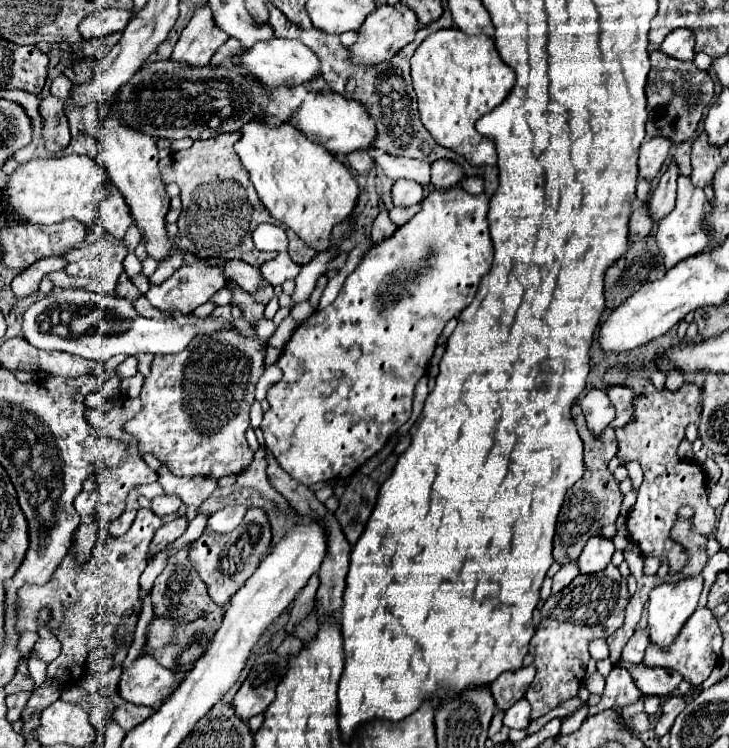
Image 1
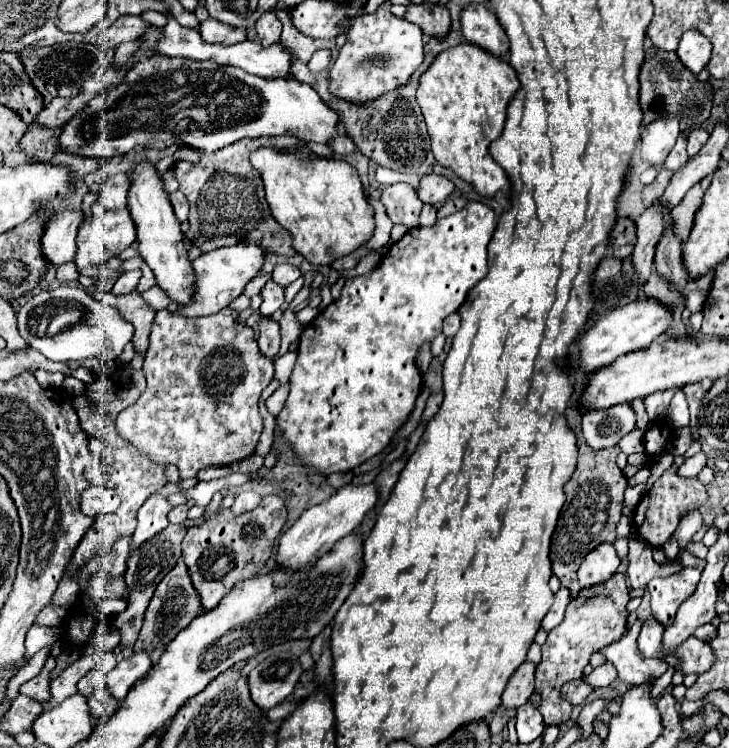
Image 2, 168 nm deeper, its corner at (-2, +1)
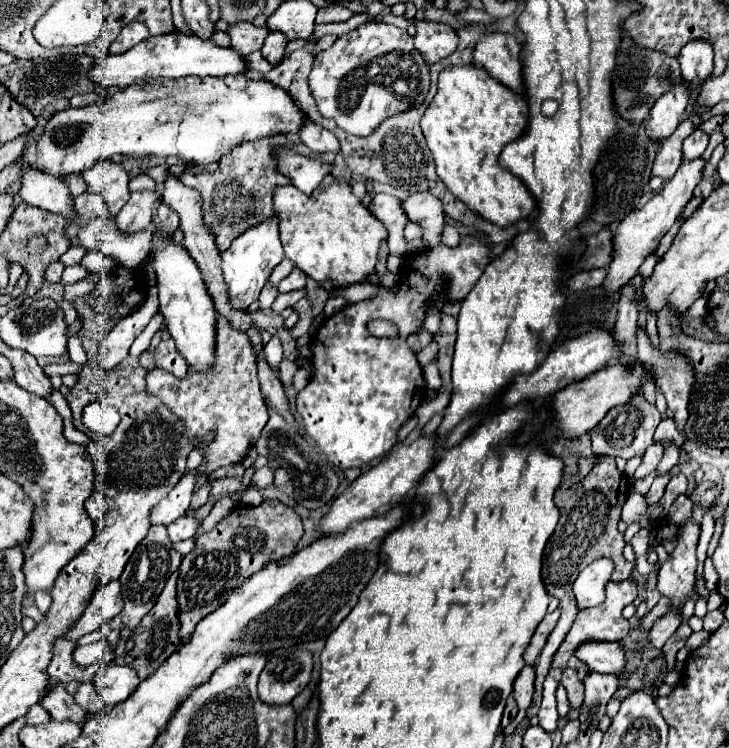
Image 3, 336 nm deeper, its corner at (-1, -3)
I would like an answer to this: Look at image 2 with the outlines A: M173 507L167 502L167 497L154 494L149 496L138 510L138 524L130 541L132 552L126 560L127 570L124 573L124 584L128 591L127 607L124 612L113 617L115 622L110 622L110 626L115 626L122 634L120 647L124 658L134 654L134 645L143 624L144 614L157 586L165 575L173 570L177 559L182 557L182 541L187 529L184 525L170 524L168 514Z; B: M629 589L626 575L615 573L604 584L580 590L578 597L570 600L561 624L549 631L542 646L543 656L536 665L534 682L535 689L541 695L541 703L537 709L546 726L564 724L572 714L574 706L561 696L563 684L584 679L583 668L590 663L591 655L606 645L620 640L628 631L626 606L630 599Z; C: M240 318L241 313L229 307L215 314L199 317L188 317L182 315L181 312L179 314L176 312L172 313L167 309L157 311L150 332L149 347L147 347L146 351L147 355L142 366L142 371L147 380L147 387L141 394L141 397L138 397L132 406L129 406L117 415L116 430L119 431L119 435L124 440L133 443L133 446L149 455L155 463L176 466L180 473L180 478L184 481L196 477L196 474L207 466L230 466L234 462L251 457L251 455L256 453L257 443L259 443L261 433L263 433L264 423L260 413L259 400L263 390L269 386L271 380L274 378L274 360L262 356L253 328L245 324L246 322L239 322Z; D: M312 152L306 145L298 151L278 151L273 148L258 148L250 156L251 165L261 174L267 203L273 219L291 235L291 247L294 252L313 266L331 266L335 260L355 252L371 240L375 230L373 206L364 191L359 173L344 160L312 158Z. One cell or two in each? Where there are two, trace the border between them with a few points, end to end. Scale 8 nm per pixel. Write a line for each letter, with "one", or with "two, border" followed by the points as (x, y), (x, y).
A: two, border (169, 524), (150, 537), (131, 550)
B: one
C: one
D: one

